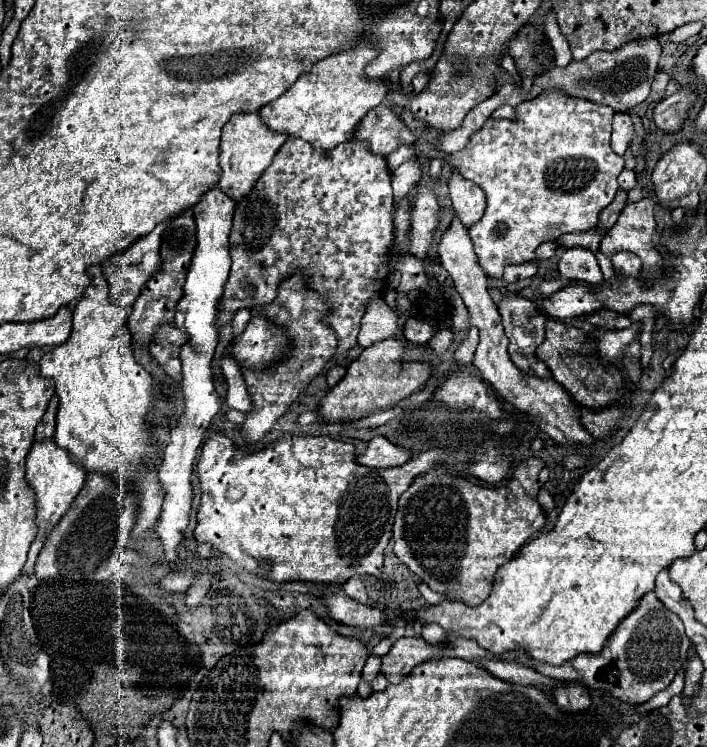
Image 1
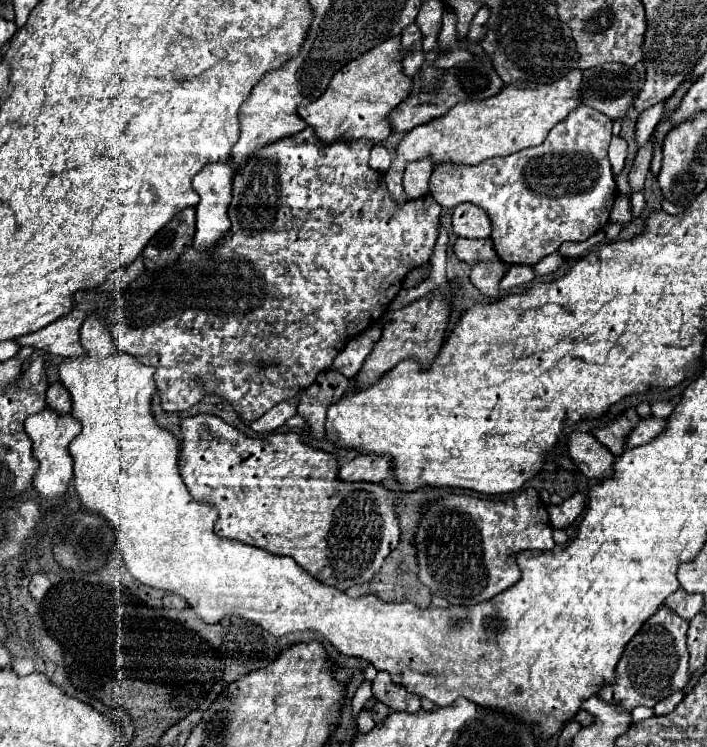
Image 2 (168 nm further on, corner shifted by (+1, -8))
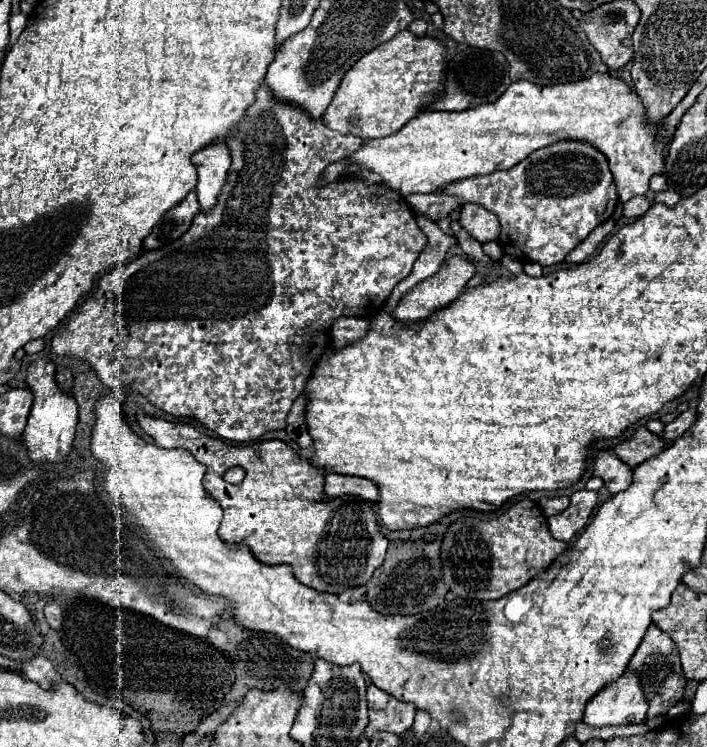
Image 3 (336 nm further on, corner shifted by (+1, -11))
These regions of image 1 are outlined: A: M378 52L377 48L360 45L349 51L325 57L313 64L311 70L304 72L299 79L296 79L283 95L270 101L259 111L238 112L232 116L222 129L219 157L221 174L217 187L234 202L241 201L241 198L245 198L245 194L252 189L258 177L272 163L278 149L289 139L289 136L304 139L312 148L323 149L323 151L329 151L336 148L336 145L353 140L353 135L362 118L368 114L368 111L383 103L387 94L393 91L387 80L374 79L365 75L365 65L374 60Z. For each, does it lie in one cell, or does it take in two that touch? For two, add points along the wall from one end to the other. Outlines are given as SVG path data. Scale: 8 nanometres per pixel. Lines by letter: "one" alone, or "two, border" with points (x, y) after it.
A: two, border (259, 111), (260, 118), (269, 128), (278, 132), (284, 132), (288, 136)

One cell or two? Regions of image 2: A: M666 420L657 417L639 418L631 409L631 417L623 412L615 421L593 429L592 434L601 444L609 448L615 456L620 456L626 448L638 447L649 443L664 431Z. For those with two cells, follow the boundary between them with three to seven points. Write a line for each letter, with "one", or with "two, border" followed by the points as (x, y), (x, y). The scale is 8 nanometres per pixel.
A: two, border (640, 418), (626, 434), (624, 440), (626, 447)

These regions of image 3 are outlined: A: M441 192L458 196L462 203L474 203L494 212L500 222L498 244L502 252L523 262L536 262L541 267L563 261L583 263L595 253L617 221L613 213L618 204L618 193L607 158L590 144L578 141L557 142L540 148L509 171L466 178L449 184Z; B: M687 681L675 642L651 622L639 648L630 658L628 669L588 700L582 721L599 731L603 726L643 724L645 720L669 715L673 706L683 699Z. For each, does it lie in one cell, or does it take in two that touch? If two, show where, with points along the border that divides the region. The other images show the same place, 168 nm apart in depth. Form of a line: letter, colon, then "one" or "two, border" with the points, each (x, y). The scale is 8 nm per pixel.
A: two, border (612, 217), (609, 217), (595, 227), (565, 257), (566, 260)
B: two, border (628, 669), (630, 668), (640, 679), (648, 706), (644, 717), (646, 719)

